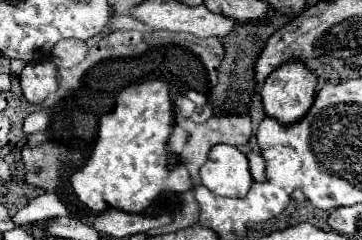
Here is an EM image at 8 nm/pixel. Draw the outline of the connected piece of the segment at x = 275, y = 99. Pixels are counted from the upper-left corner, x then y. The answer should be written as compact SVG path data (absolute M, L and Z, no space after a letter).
M303 63L281 65L261 85L265 115L275 117L281 125L295 125L313 105L315 83L315 75Z

